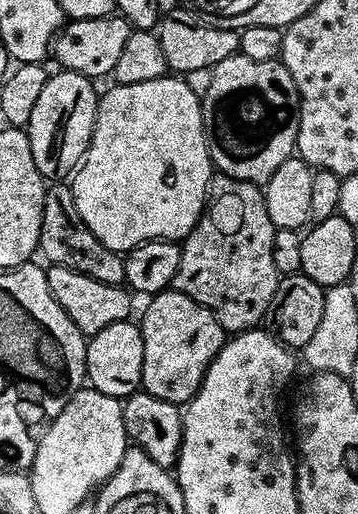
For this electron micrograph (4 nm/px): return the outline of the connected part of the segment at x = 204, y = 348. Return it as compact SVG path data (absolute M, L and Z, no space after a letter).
M166 289L152 296L148 300L145 312L139 318L141 336L143 337L143 373L141 374L141 387L148 393L159 397L165 403L184 405L193 398L193 394L199 389L211 361L219 353L219 349L225 344L227 333L219 325L215 313L199 301L191 301L187 293L179 293L172 289Z

